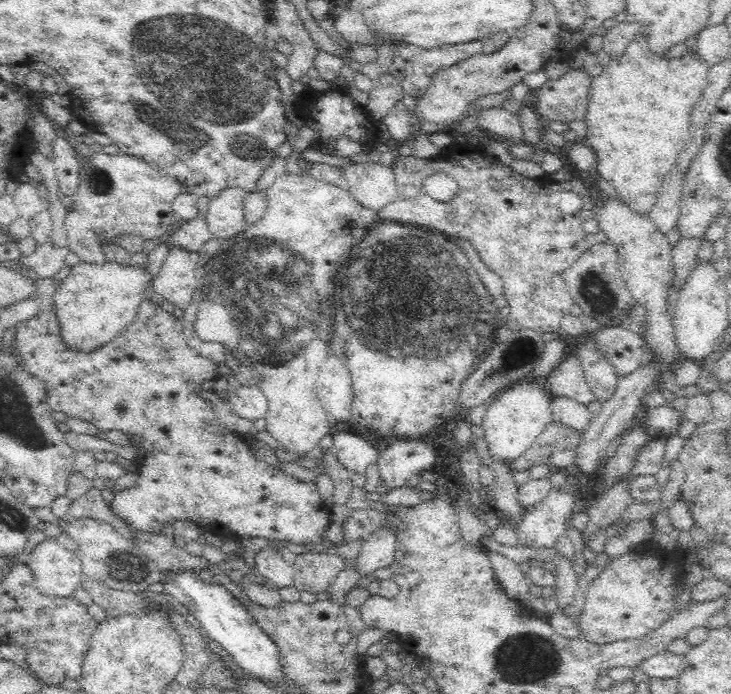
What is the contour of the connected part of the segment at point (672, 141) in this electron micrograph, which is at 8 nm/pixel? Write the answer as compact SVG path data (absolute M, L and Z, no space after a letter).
M639 32L628 44L623 56L611 58L601 73L594 77L589 86L589 101L585 114L587 134L584 143L594 151L597 172L614 186L621 201L632 212L646 215L655 204L657 193L664 177L671 171L673 164L683 150L690 134L690 118L693 106L707 85L711 66L697 53L684 54L682 58L654 58L643 32Z

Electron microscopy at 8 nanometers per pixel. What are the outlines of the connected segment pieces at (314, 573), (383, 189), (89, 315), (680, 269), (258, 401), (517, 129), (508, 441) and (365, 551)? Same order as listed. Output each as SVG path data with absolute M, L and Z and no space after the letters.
M330 553L299 555L294 564L292 585L299 591L323 591L342 570L345 570L345 562L342 557Z
M354 163L341 168L345 187L356 202L378 212L397 198L393 168L380 163Z
M106 260L104 264L88 264L80 261L70 269L70 273L58 282L56 292L53 294L53 311L57 316L60 336L69 348L92 352L108 344L115 336L118 336L137 315L140 303L145 298L144 286L150 280L151 275L146 268L128 266L116 261Z
M680 238L678 242L673 244L671 261L674 278L670 284L671 288L673 286L683 286L685 280L690 276L697 262L701 241L698 238Z
M240 386L232 396L230 396L230 406L232 411L241 419L256 421L265 419L268 410L268 402L264 393L258 386Z
M503 107L480 111L477 116L477 126L496 134L496 136L506 138L508 144L511 144L511 142L514 142L514 144L526 143L519 117Z
M526 379L496 394L488 404L489 408L481 425L484 441L494 461L506 465L517 460L532 447L538 436L553 422L552 402L553 396L548 392L544 382L530 382Z
M378 528L363 543L354 565L360 576L371 576L379 568L390 567L396 558L396 538L394 530Z

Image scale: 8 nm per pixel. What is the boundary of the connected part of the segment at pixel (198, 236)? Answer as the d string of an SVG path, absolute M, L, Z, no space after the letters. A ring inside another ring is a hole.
M208 197L197 198L198 216L192 220L181 221L179 227L163 239L168 247L175 246L190 252L198 252L205 242L213 238L205 219L210 201Z

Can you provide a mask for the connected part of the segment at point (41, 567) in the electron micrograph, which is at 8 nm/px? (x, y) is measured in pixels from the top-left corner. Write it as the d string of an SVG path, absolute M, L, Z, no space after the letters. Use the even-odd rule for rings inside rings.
M45 539L32 547L29 561L26 564L31 570L36 588L46 596L70 597L85 580L78 555L62 547L55 539Z

